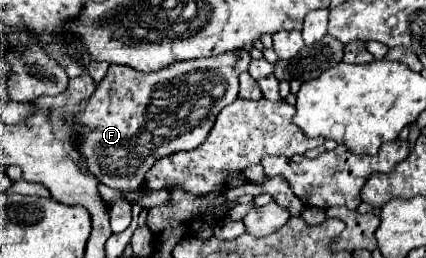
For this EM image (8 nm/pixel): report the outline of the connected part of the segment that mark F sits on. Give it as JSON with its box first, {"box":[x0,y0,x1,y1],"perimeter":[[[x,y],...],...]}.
{"box":[77,48,251,186],"perimeter":[[[239,48],[215,58],[175,62],[167,66],[167,70],[159,70],[155,74],[143,74],[139,70],[131,70],[129,66],[109,66],[107,76],[101,84],[97,84],[87,108],[77,116],[77,122],[83,126],[79,150],[89,162],[91,174],[95,174],[107,186],[131,186],[133,180],[135,186],[143,186],[143,176],[157,160],[179,150],[197,148],[207,138],[221,108],[235,102],[239,92],[239,74],[247,70],[249,64],[251,54]]]}

